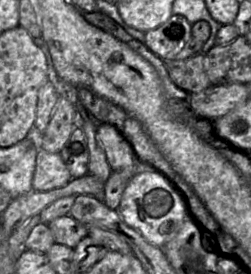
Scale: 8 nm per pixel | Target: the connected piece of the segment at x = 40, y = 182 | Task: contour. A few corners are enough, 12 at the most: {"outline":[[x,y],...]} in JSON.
{"outline":[[39,149],[34,191],[65,186],[72,176],[60,153]]}

